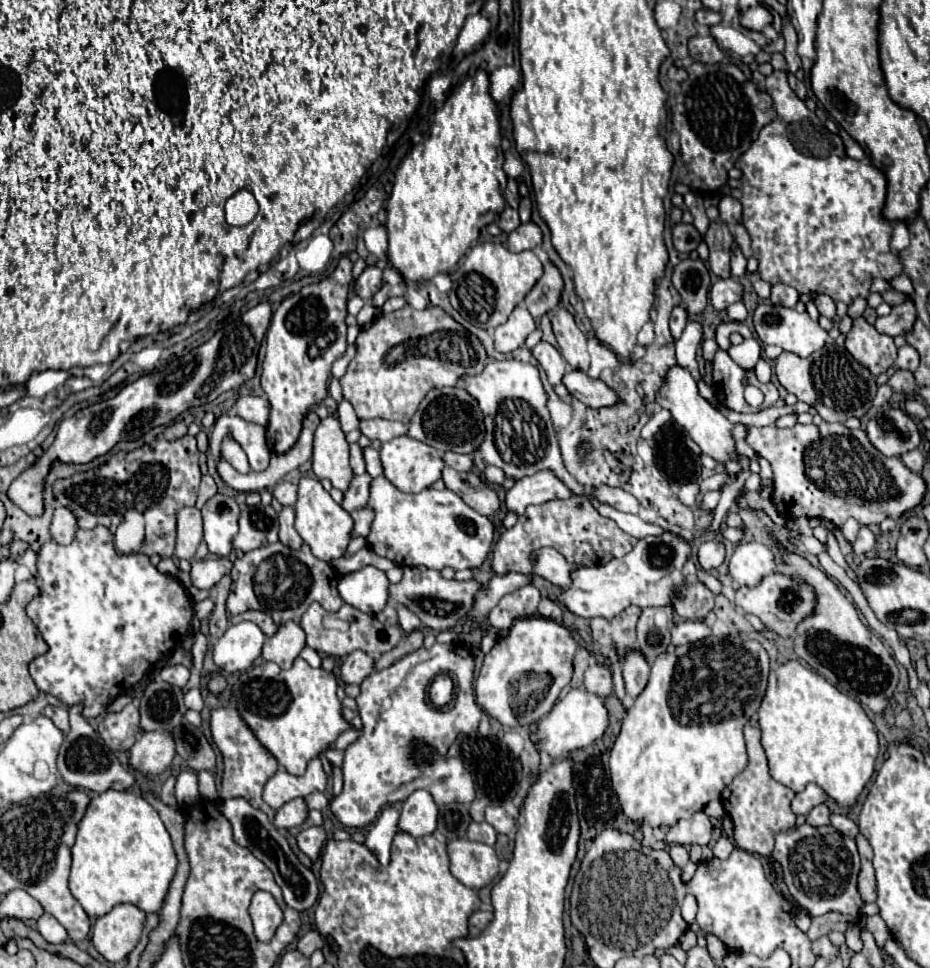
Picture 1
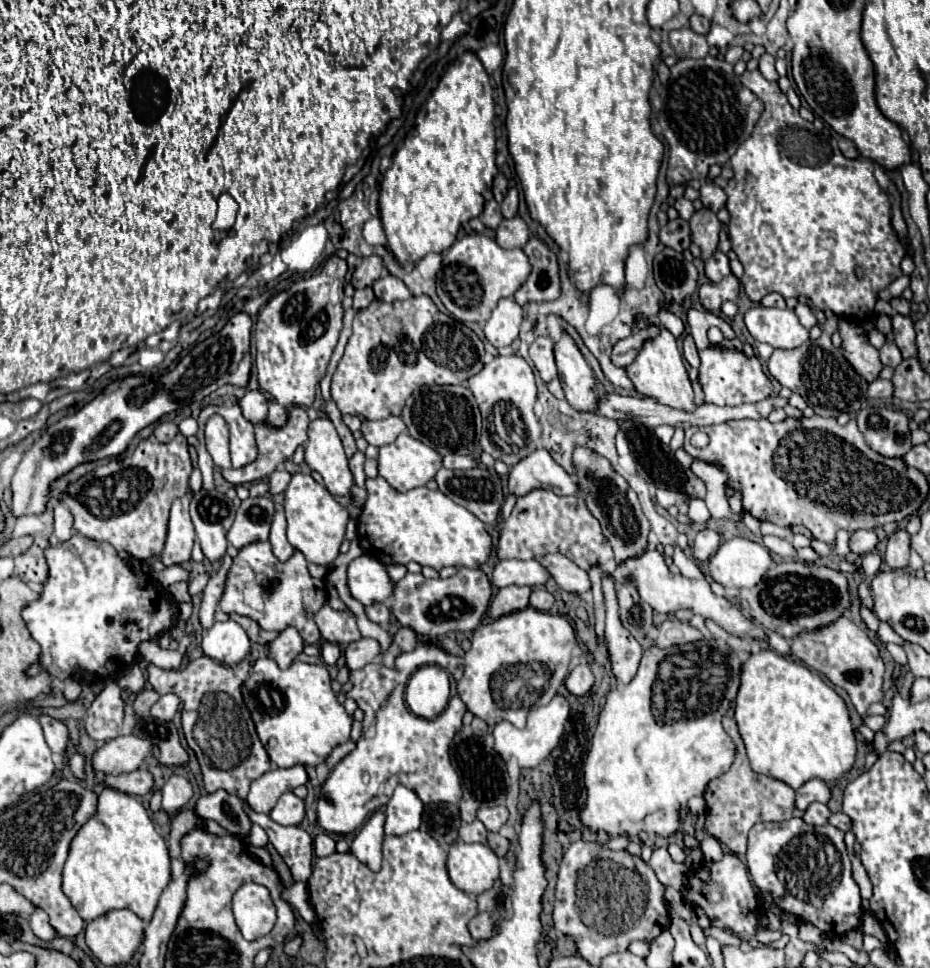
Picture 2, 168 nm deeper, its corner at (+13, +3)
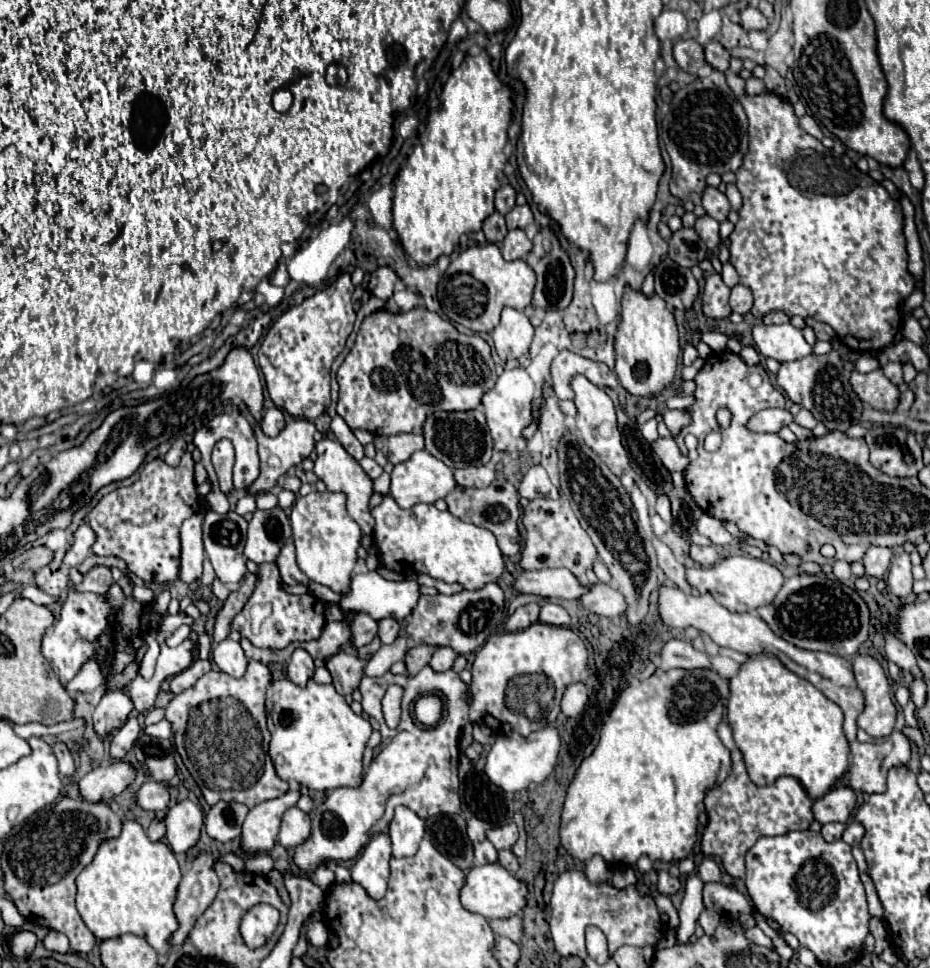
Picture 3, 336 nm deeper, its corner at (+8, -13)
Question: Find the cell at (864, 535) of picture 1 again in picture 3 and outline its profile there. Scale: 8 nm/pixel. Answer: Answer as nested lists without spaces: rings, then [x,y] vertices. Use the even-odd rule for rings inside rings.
[[[869,548],[867,554],[865,554],[865,558],[863,558],[867,576],[883,578],[885,572],[889,570],[891,558],[893,558],[893,550],[891,548]]]

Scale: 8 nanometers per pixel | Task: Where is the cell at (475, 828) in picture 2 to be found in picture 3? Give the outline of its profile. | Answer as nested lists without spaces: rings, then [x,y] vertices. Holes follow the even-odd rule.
[[[489,840],[475,844],[475,864],[493,864],[497,862],[497,850]]]

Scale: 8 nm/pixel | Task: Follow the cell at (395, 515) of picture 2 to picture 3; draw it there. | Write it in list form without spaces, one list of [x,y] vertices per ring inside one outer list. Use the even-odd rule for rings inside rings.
[[[385,496],[371,514],[375,518],[373,540],[379,544],[379,560],[389,570],[407,572],[407,576],[423,572],[435,580],[459,582],[465,590],[479,590],[489,582],[497,582],[505,570],[503,554],[489,530],[463,522],[449,512],[439,512],[433,504],[403,510],[393,496]]]

